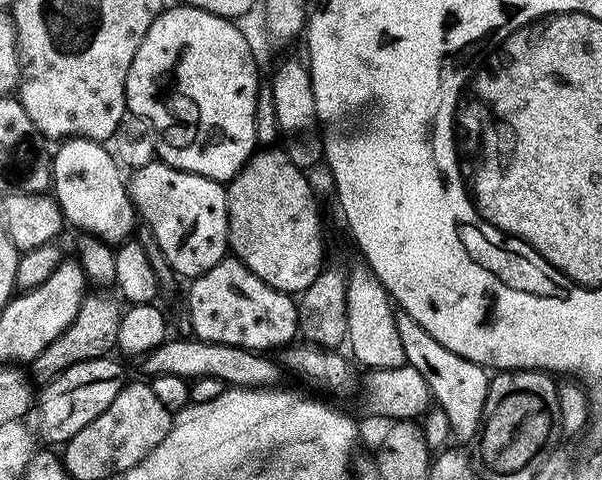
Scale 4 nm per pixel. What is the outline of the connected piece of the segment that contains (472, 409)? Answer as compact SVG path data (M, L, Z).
M397 311L395 323L399 327L399 339L403 339L406 362L422 373L436 408L445 412L451 423L452 436L461 441L471 440L476 433L478 436L491 401L491 377L485 366L471 359L463 359L463 355L455 355L455 351L447 351L447 347L431 339L431 335L427 335L427 331L423 331L423 327L411 319L411 315Z

